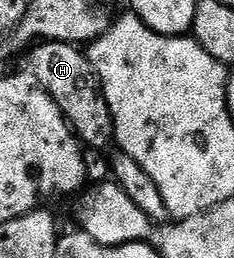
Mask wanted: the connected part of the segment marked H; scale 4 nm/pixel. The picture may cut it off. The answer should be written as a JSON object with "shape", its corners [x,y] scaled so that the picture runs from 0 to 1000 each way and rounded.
{"shape":[[[192,163],[141,174],[115,198],[120,209],[120,271],[137,283],[132,314],[171,345],[192,349],[231,388],[231,403],[248,403],[256,430],[274,438],[278,457],[316,492],[316,516],[346,554],[380,585],[444,581],[462,562],[483,562],[487,508],[479,500],[479,438],[444,384],[444,353],[427,345],[427,306],[410,295],[376,213],[338,174],[303,163]]]}

